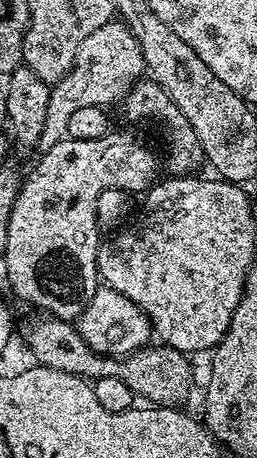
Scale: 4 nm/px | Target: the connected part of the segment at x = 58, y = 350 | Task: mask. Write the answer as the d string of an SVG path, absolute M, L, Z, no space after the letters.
M31 310L23 321L18 321L17 332L23 335L27 348L36 356L38 363L44 368L61 370L65 374L82 376L94 382L102 376L116 376L133 390L136 397L145 399L155 406L179 406L182 400L191 392L191 364L188 353L179 352L175 348L158 346L144 346L136 352L129 352L120 358L117 356L103 356L95 352L85 342L78 327L72 321L63 320L60 316L53 316L42 310Z

